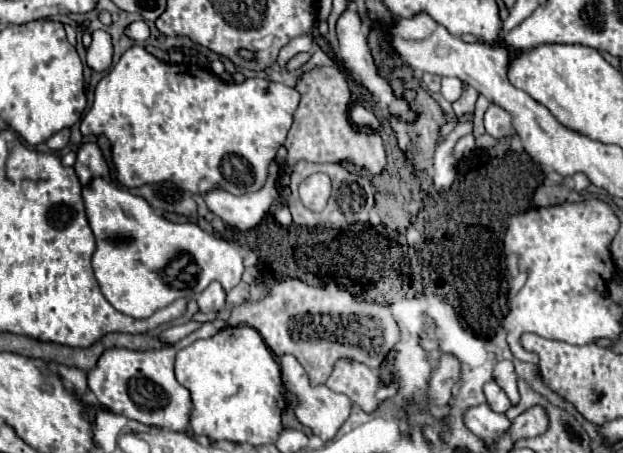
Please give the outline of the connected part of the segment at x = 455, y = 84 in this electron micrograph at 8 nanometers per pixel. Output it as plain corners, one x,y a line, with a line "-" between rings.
443,78
441,94
445,96
445,100
455,102
461,96
461,86
463,86
463,82
459,78

